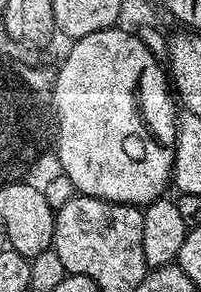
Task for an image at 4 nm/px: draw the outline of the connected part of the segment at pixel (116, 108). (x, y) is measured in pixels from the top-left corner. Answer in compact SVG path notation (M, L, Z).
M116 25L114 27L106 27L103 31L98 31L97 33L89 33L89 37L81 37L80 39L74 40L70 44L71 52L63 59L63 64L60 67L57 67L55 71L55 91L54 91L54 102L53 102L53 119L54 122L59 122L59 136L55 139L55 147L59 150L59 163L61 166L62 174L65 174L69 177L69 181L73 181L76 192L80 195L88 195L89 197L97 197L101 201L113 201L114 203L130 203L132 205L146 205L151 203L154 199L160 198L164 194L163 191L166 187L169 187L169 184L173 179L173 168L175 165L175 138L179 132L179 124L177 122L177 114L175 115L175 103L177 107L177 99L173 94L172 84L169 82L168 72L165 70L164 64L163 67L160 60L143 44L142 38L138 34L132 33L130 31L123 30L122 27Z

